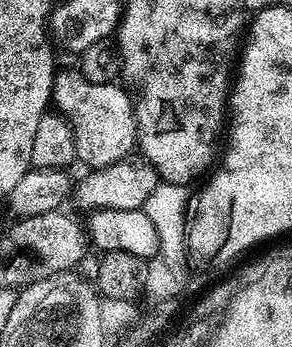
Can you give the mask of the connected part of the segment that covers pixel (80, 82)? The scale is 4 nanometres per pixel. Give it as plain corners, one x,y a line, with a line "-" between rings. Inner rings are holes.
60,70
57,71
56,80
52,84
52,104
67,117
68,123
72,125
72,133
76,139
76,158
81,165
85,164
85,169
110,168
129,159
137,151
136,109
132,107
131,95
119,83
95,84
81,76
79,71

